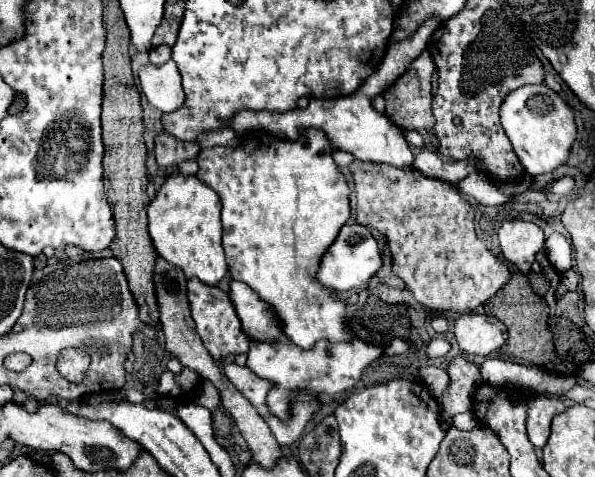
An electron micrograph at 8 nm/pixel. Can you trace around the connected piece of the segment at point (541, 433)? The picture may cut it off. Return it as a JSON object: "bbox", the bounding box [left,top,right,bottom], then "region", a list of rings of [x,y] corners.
{"bbox":[527,396,565,448],"region":[[[537,396],[527,408],[527,436],[535,448],[543,448],[551,434],[549,426],[555,414],[561,414],[565,404],[557,396]]]}

